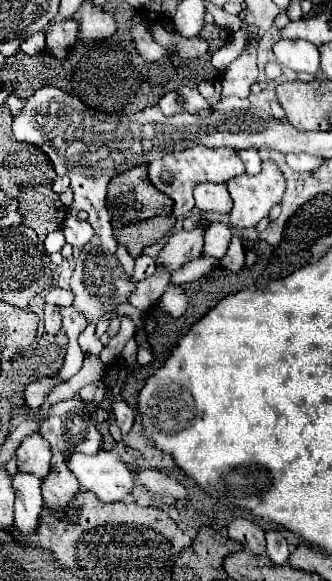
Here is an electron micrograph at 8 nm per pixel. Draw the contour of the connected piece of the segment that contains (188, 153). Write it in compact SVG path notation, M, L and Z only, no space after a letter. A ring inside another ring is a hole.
M195 146L191 150L183 150L183 152L173 152L167 154L155 162L149 164L149 180L151 184L165 192L175 204L173 204L173 216L185 216L189 214L189 210L195 206L193 200L193 188L201 182L217 182L217 184L225 184L227 180L241 176L245 172L243 162L237 158L235 150L231 148L205 148L205 146Z

